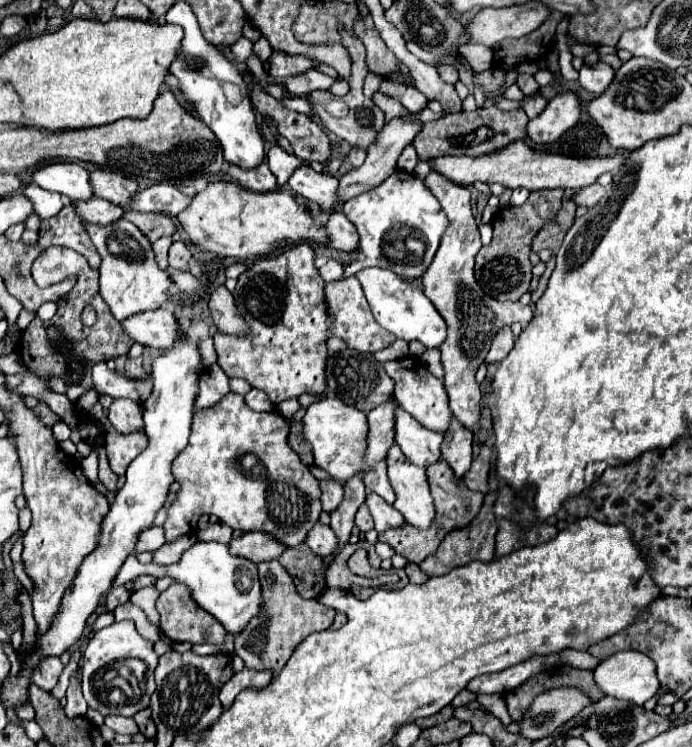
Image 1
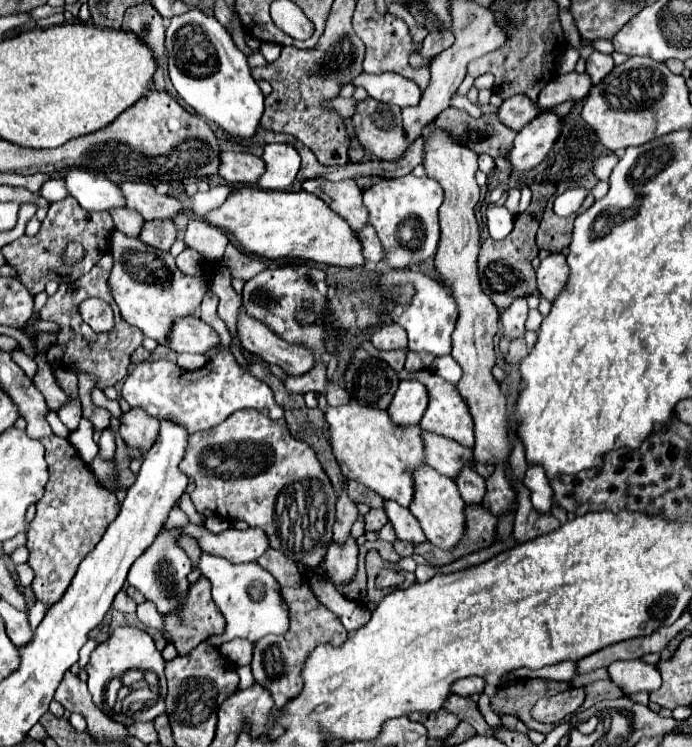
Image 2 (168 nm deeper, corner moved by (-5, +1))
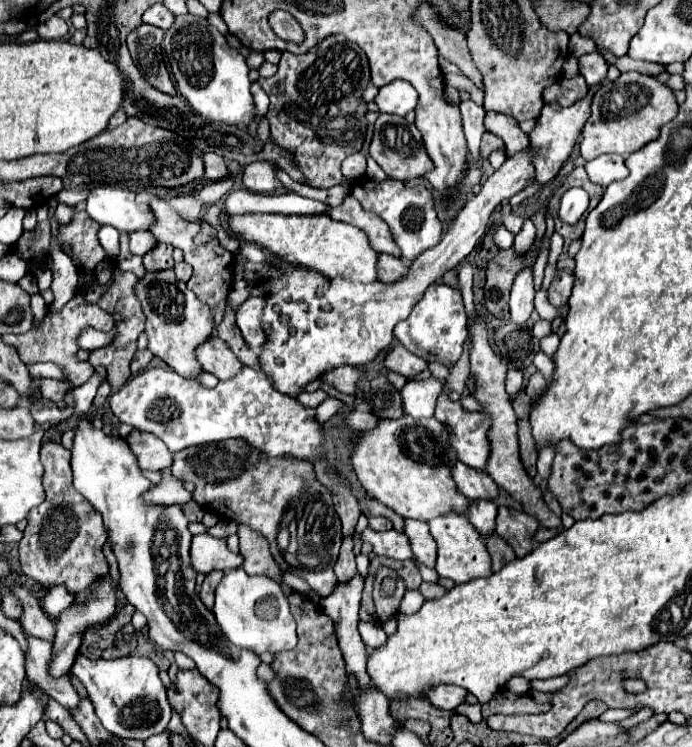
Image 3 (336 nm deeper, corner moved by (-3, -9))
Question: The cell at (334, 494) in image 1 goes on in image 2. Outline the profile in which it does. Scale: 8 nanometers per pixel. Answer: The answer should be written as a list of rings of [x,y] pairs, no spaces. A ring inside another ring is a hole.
[[[342,493],[336,503],[336,523],[334,523],[334,541],[338,545],[342,545],[350,537],[350,529],[356,519],[358,519],[356,505],[350,501],[346,493]]]

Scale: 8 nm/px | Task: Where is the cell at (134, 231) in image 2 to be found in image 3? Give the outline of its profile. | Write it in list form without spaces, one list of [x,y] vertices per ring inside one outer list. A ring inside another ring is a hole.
[[[142,229],[128,233],[128,239],[130,239],[130,251],[134,255],[144,255],[156,243],[154,235],[150,235],[150,231],[142,231]]]

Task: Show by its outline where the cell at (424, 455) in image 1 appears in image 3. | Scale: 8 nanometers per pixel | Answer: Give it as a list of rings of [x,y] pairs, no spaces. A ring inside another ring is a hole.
[[[460,461],[452,465],[452,481],[456,483],[458,493],[462,493],[468,499],[494,499],[498,495],[498,485],[486,475],[486,471],[474,471],[474,467],[468,467]]]

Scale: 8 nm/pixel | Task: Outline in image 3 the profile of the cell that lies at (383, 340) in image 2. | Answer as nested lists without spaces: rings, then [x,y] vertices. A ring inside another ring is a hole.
[[[396,345],[388,351],[386,359],[384,359],[384,367],[390,371],[396,371],[404,377],[412,377],[420,371],[424,371],[428,367],[428,363],[424,363],[422,359],[418,359],[414,353],[410,353],[404,345]]]

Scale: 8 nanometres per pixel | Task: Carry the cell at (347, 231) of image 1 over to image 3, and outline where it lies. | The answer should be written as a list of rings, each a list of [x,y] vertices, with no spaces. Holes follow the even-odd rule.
[[[386,253],[378,255],[376,271],[378,271],[378,279],[384,283],[392,283],[394,279],[400,279],[408,271],[408,267],[410,267],[410,263],[402,263],[400,257],[386,255]]]

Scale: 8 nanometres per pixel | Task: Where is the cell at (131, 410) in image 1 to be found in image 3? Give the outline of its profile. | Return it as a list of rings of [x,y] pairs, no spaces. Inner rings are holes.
[[[132,429],[132,433],[126,437],[126,443],[130,451],[136,455],[140,469],[162,471],[172,465],[172,453],[154,433]]]

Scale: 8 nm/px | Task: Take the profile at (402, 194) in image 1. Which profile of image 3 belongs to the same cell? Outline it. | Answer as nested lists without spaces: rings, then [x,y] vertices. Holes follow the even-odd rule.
[[[364,177],[352,187],[352,195],[362,203],[364,209],[374,211],[378,217],[382,217],[388,223],[404,261],[414,261],[418,253],[440,243],[442,221],[436,215],[434,197],[424,185],[404,185],[400,181],[376,183],[376,181]]]

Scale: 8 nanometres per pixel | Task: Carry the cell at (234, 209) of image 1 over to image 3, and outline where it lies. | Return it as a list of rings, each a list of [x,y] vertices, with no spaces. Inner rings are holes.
[[[246,213],[246,215],[234,215],[228,217],[228,229],[236,233],[244,243],[254,243],[262,249],[266,249],[270,255],[278,259],[286,259],[288,255],[296,257],[296,263],[300,267],[312,267],[328,277],[342,277],[350,281],[360,283],[372,283],[376,281],[376,251],[368,245],[368,239],[362,229],[356,229],[354,225],[334,221],[328,215],[280,215],[280,213]]]

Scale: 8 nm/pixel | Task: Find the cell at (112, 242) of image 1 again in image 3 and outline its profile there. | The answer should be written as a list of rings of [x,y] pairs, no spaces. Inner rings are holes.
[[[172,269],[146,273],[142,279],[138,279],[134,295],[146,315],[144,333],[148,337],[148,349],[166,361],[178,375],[194,379],[200,371],[198,361],[194,359],[194,347],[204,343],[214,327],[210,309],[202,305],[202,301],[198,301],[192,291],[186,291],[184,283],[178,283]]]

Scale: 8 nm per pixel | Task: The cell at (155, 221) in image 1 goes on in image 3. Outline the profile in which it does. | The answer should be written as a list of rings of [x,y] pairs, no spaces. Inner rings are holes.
[[[156,243],[156,247],[144,255],[144,267],[146,271],[160,271],[174,267],[172,247],[168,243]]]

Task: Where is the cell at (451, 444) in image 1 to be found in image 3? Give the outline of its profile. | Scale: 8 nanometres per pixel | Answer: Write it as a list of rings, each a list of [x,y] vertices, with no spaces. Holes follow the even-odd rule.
[[[472,499],[466,515],[470,519],[470,523],[480,531],[480,535],[488,535],[490,531],[494,531],[494,519],[496,519],[496,505],[492,501],[486,499]]]

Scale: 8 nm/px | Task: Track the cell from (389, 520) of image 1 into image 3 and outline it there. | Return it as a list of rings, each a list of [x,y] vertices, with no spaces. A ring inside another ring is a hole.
[[[404,519],[404,535],[410,539],[414,559],[418,559],[420,563],[424,563],[428,567],[434,567],[436,543],[434,543],[426,523],[416,521],[416,519]]]

